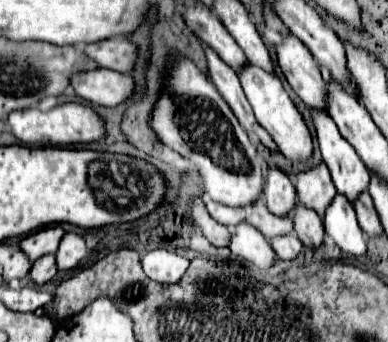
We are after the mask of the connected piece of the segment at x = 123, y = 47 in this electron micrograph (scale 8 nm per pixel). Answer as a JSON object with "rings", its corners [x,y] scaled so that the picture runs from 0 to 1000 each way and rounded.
{"rings":[[[278,111],[237,123],[222,129],[211,146],[258,199],[284,199],[299,211],[335,211],[351,170],[351,140],[325,111]]]}

